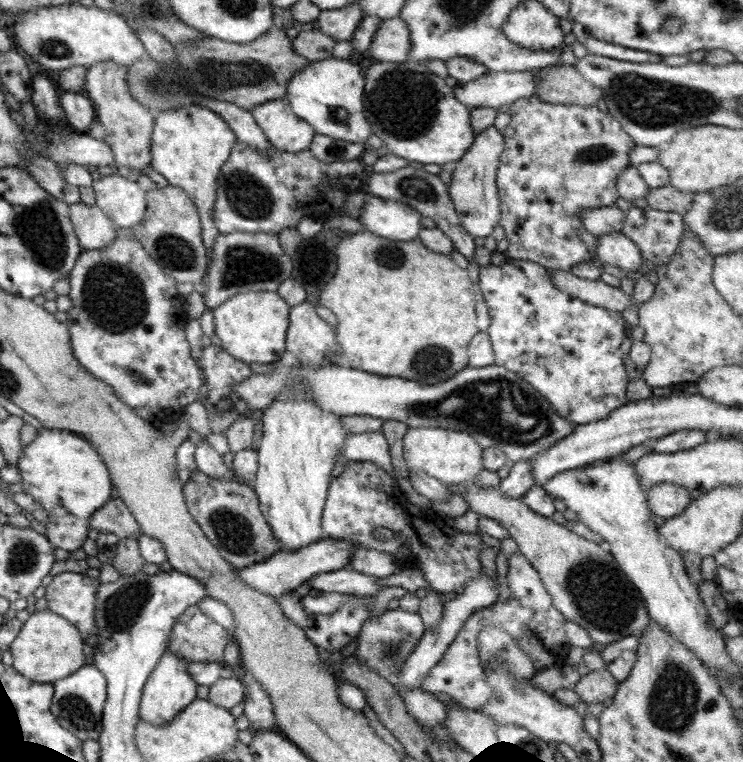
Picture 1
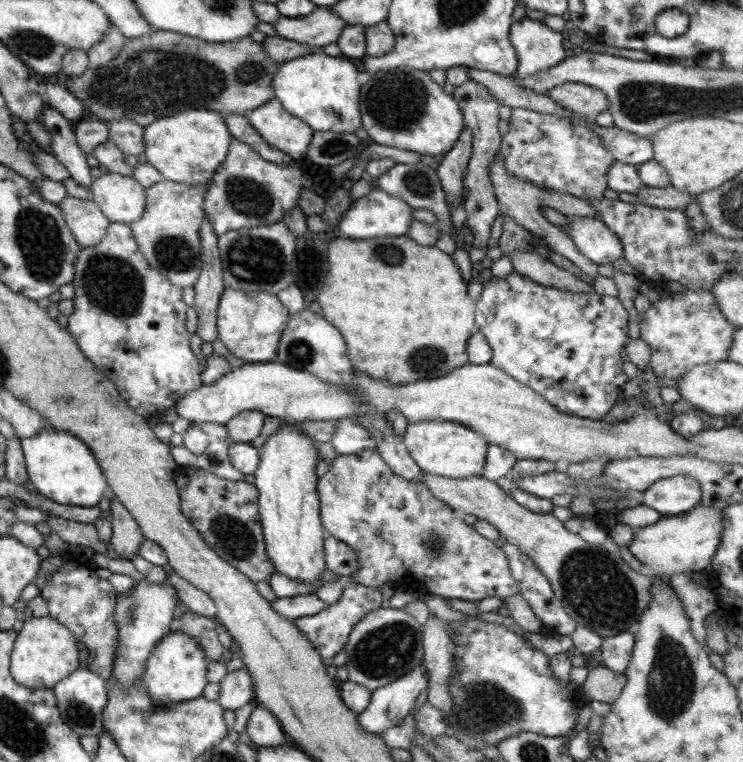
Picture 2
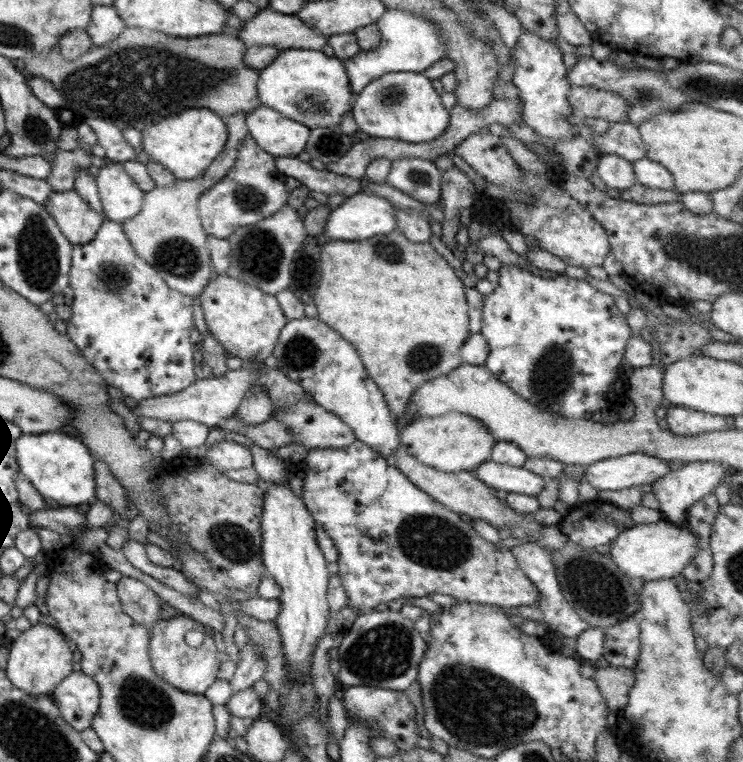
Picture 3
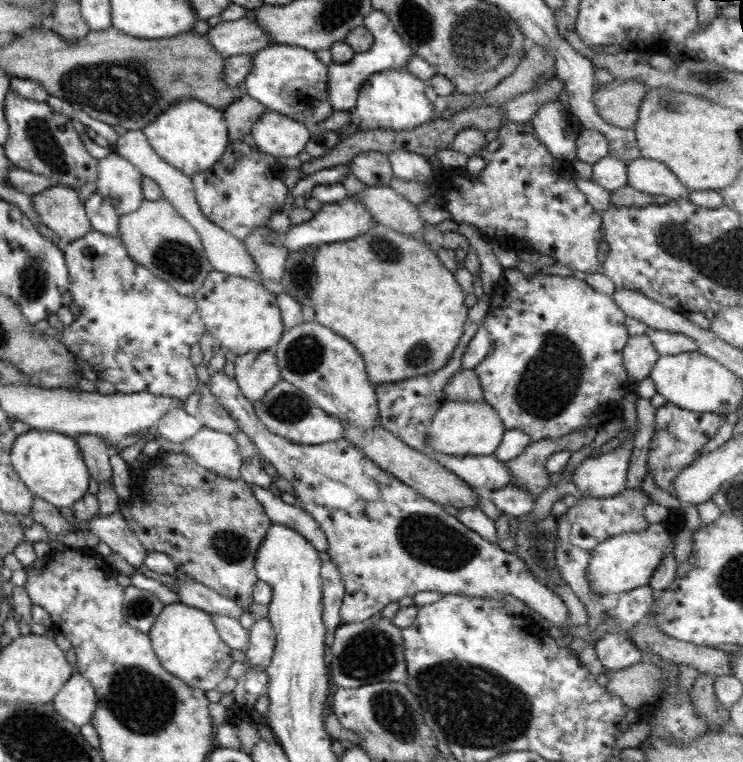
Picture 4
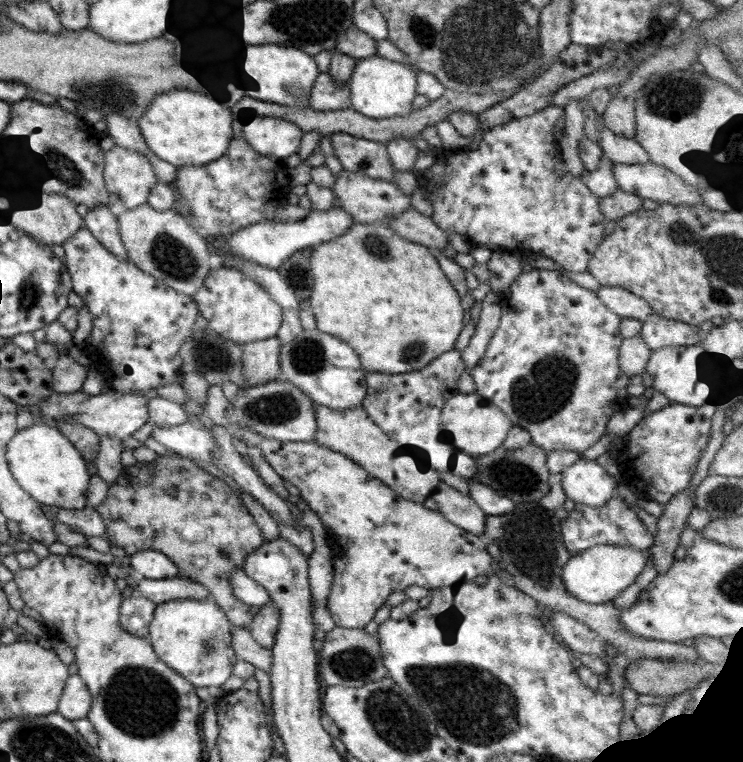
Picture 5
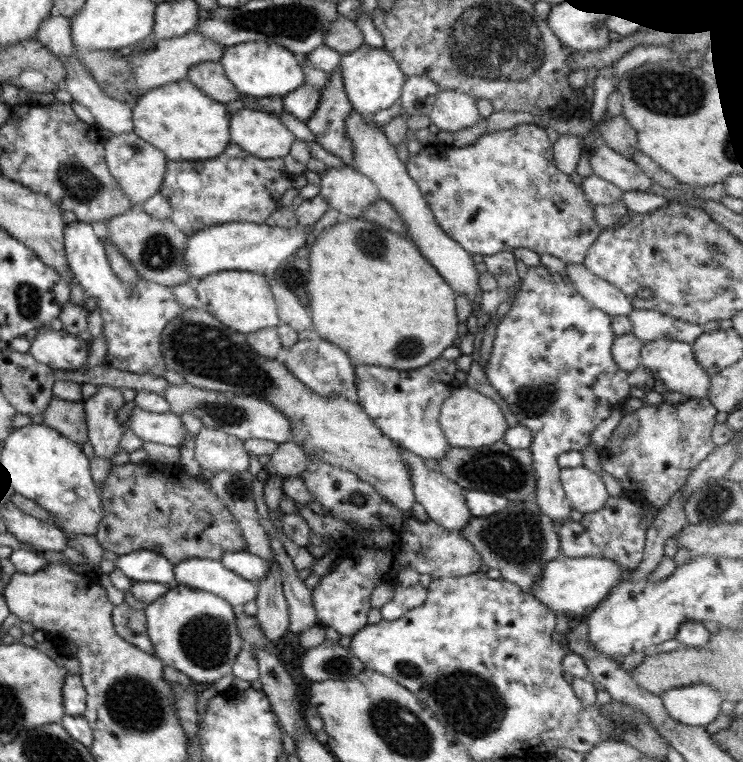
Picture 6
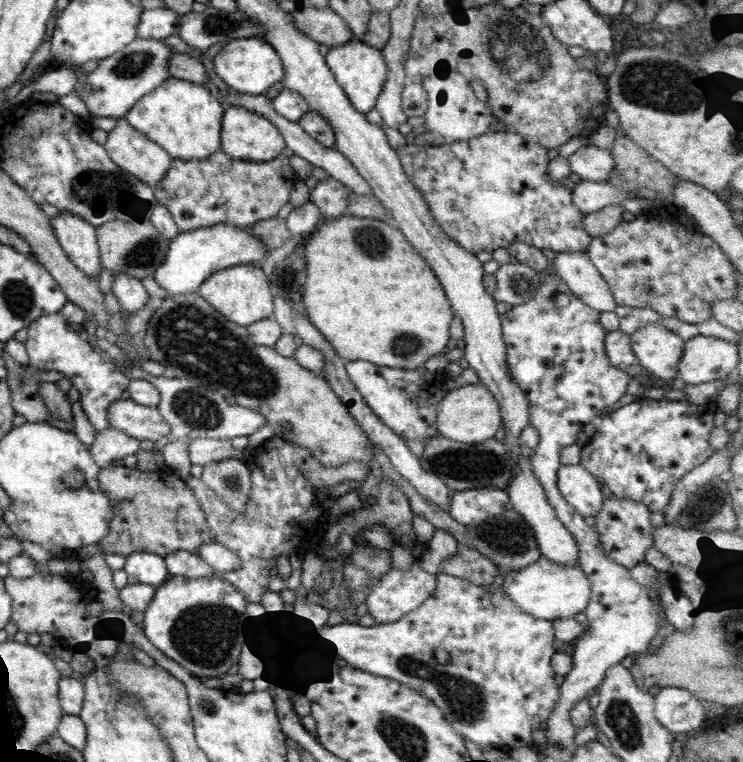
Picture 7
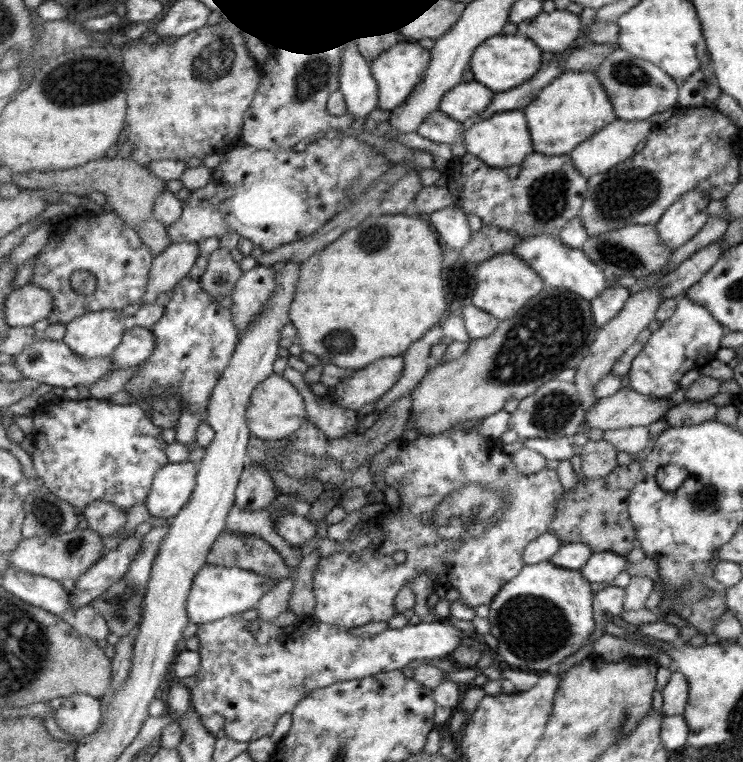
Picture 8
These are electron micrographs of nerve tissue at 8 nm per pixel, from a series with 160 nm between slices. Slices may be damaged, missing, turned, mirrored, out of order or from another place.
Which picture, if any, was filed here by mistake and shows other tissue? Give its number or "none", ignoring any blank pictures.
none

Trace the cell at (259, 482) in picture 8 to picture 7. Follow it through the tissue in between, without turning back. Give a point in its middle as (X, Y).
(470, 507)

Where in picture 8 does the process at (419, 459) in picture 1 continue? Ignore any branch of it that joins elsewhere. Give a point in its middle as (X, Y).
(276, 409)

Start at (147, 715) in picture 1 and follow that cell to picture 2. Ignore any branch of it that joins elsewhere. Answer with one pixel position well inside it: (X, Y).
(175, 672)

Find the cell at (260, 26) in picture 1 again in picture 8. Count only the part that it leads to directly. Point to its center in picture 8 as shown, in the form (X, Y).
(665, 29)

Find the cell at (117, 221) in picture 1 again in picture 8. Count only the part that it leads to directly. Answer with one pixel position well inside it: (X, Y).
(615, 143)

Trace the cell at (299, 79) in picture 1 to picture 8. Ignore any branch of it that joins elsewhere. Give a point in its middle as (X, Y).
(506, 61)

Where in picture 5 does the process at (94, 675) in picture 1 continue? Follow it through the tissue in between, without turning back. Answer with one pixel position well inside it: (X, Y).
(75, 703)

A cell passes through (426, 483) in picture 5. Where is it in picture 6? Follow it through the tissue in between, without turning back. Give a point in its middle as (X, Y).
(335, 430)

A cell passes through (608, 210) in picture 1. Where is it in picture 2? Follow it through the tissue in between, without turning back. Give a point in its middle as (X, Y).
(520, 201)

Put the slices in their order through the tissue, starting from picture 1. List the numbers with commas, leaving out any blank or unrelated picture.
1, 2, 3, 4, 5, 6, 7, 8

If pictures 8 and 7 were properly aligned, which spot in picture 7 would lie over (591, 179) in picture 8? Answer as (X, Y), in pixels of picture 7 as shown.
(151, 179)

